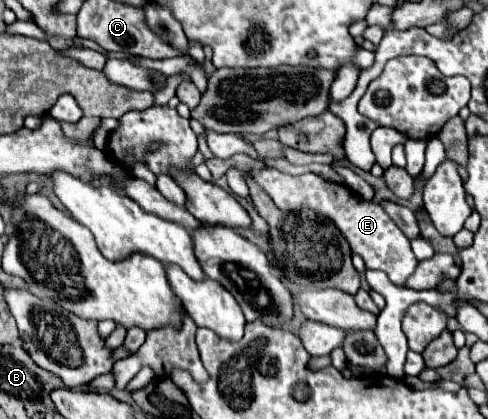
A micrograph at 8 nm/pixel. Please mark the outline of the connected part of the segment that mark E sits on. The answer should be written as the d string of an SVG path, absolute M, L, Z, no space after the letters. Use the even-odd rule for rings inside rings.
M231 167L227 171L227 181L229 181L231 191L239 197L249 195L245 177L251 177L255 183L259 183L261 189L265 193L269 193L269 197L275 201L275 205L285 213L311 209L311 211L317 211L317 215L325 215L341 231L341 235L345 235L351 251L363 257L367 269L385 271L387 277L397 287L405 287L405 281L417 269L419 261L415 259L415 255L411 251L411 241L399 231L399 227L389 219L389 215L381 209L381 205L361 199L361 195L351 191L345 183L325 181L323 177L319 177L315 173L305 173L305 175L295 177L295 175L281 173L273 167L265 167L259 171L245 171L245 169Z

